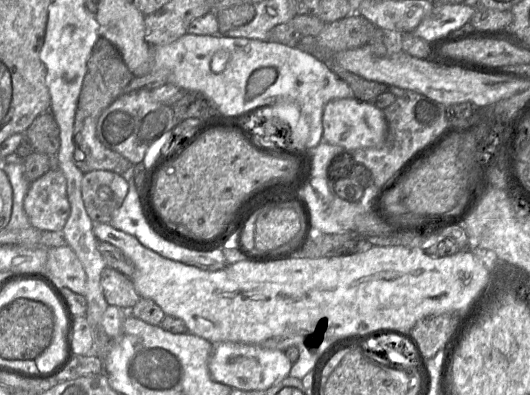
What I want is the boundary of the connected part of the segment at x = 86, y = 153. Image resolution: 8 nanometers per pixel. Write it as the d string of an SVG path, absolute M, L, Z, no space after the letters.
M100 37L87 62L87 72L83 80L74 120L75 149L73 161L83 173L103 170L123 174L129 168L134 168L128 159L106 147L97 136L99 117L114 100L123 94L123 90L134 77L118 48L106 38Z

